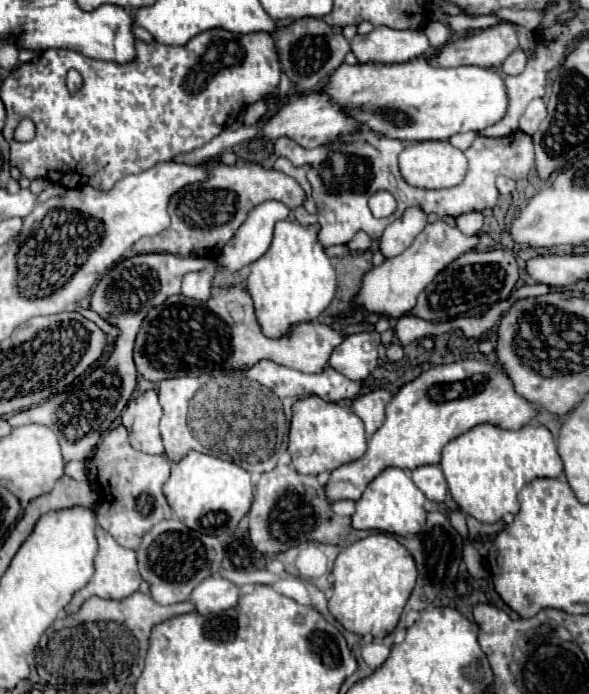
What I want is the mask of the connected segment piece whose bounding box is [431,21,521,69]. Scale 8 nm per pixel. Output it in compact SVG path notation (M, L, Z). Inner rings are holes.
M501 21L475 35L467 35L463 39L447 43L447 47L439 55L431 57L431 61L441 67L475 65L495 69L501 67L507 55L517 49L521 49L521 45L515 25L509 21Z

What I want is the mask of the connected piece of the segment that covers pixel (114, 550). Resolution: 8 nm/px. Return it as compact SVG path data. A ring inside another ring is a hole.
M101 527L97 529L97 541L99 541L99 553L95 557L95 575L91 577L91 581L83 589L79 589L73 595L73 599L69 603L69 611L77 611L79 603L83 603L85 599L89 599L93 595L101 597L101 599L125 599L125 597L129 597L131 593L135 593L139 589L141 575L139 575L139 569L137 569L137 555L135 555L135 551L121 547Z

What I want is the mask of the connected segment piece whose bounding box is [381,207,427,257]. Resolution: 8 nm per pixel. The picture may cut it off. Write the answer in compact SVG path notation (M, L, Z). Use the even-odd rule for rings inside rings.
M409 207L397 221L393 221L383 237L381 237L381 251L385 257L395 257L403 253L413 239L423 231L427 225L427 215L421 211L421 207Z

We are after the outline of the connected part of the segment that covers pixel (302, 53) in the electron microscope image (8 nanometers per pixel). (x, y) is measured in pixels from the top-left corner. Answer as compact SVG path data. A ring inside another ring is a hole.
M299 19L291 21L289 27L273 33L275 37L275 49L281 57L281 69L289 75L291 83L299 87L301 93L313 91L319 87L319 83L335 71L349 53L349 41L343 35L337 35L331 31L331 27L321 19Z

